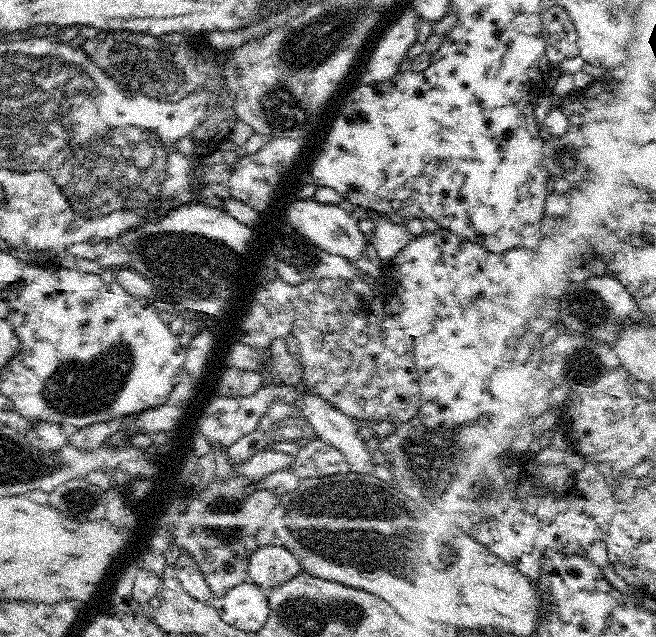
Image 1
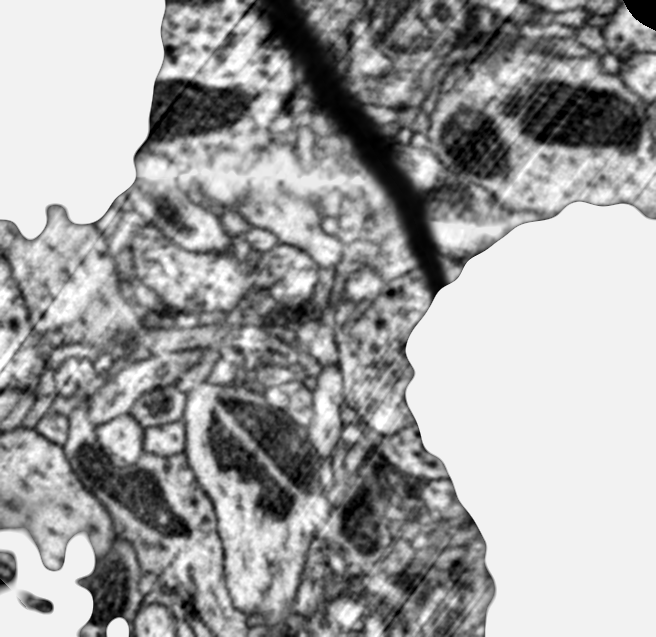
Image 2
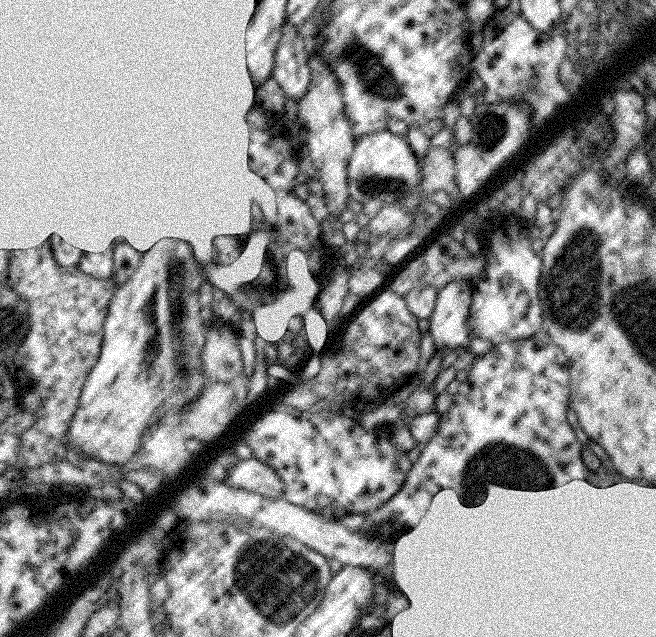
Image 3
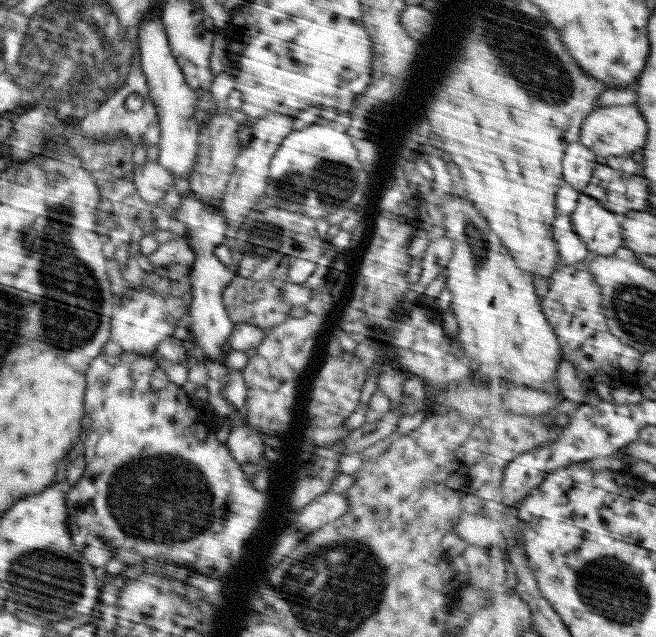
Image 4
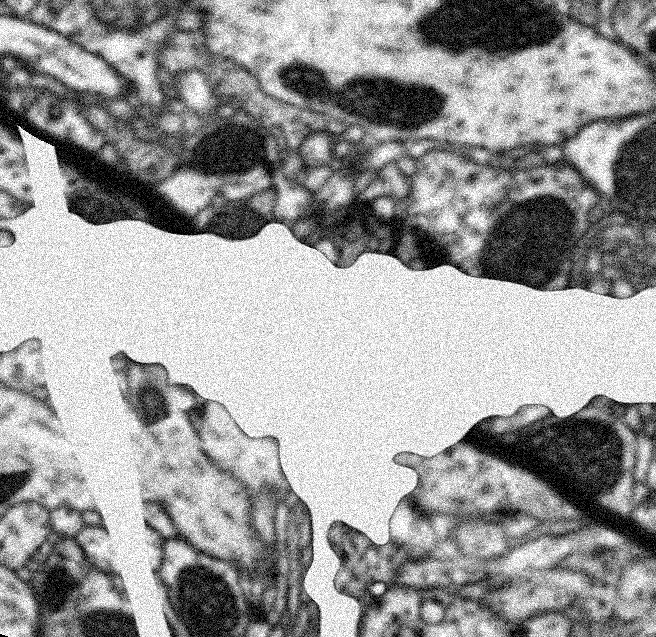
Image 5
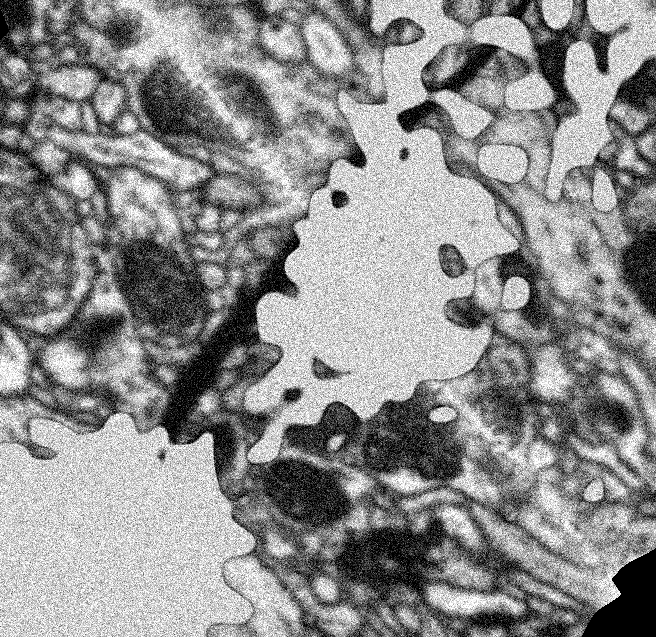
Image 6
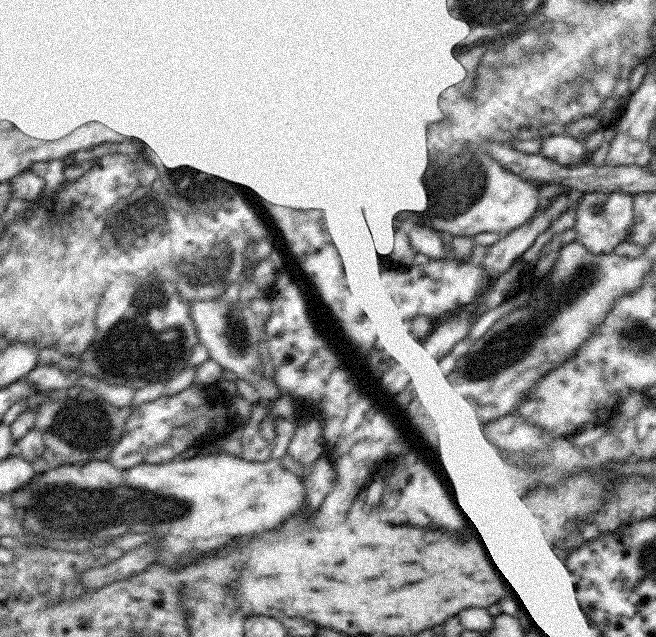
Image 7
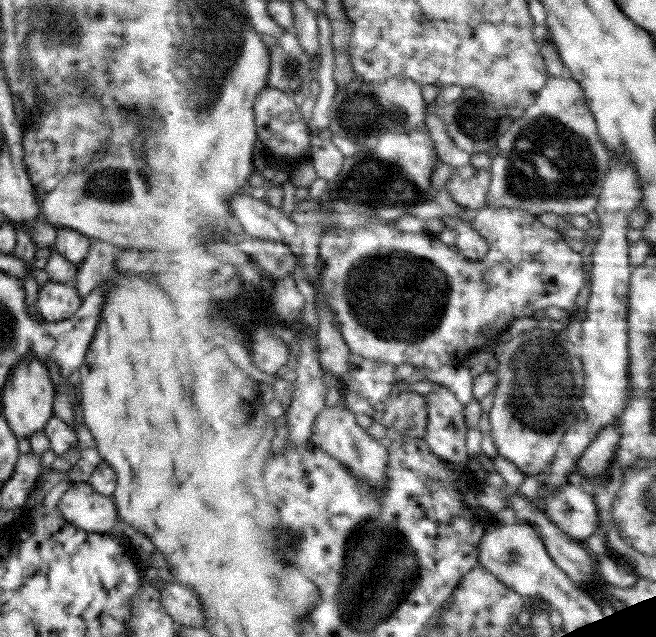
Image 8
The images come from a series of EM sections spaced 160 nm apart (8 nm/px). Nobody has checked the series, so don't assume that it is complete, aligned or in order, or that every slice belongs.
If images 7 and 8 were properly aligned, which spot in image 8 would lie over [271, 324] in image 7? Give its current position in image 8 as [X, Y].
[373, 223]

